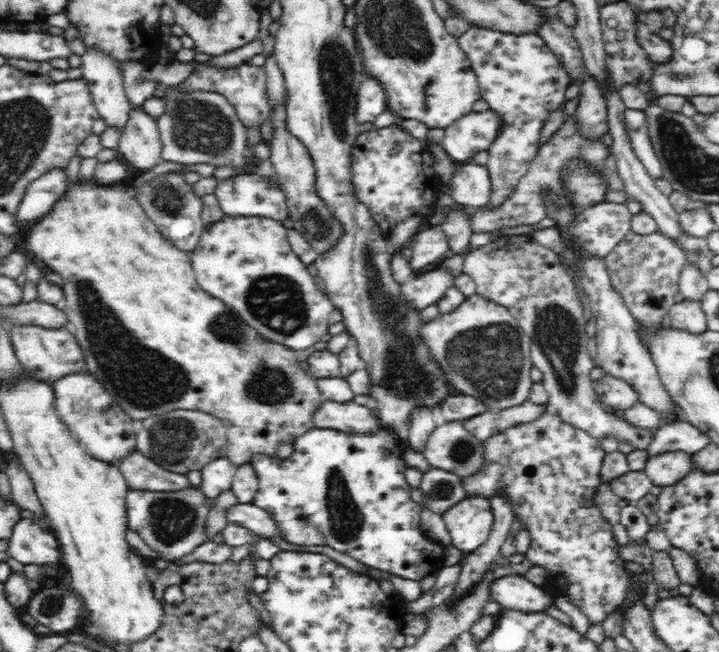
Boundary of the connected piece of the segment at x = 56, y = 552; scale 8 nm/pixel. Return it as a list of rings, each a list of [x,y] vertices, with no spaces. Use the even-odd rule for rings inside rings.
[[[19,516],[8,537],[8,553],[19,562],[56,562],[61,560],[58,538],[42,530],[30,516]]]

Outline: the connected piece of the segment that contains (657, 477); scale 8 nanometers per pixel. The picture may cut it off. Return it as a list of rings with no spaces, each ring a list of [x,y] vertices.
[[[682,450],[664,452],[648,459],[644,468],[653,485],[668,486],[678,482],[690,470],[693,458]]]

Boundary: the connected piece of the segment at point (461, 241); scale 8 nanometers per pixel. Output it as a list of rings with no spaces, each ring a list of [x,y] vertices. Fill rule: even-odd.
[[[461,207],[454,208],[448,218],[442,223],[448,235],[449,249],[460,260],[463,255],[470,252],[471,220]]]

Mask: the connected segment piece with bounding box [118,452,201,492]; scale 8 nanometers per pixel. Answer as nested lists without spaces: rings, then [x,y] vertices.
[[[140,452],[123,461],[118,468],[122,471],[129,488],[154,492],[201,490],[200,486],[190,482],[187,473],[176,473],[162,468],[160,464],[140,455]]]

